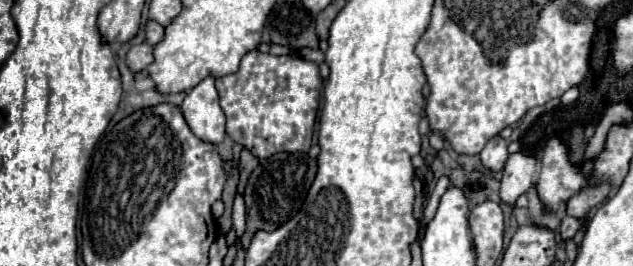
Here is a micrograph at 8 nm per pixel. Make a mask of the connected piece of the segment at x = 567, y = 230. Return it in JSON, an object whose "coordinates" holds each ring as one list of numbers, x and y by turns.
{"coordinates":[[564,216,562,224,560,224,560,236,562,236,562,240,570,240,580,226,582,226,580,220,576,220,572,216]]}

